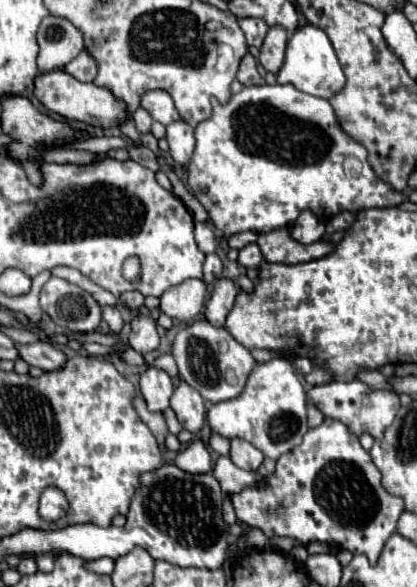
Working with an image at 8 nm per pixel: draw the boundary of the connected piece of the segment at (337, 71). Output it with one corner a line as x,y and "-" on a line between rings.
306,24
304,28
298,28
292,34
286,48
286,60
278,72
278,84
294,84
302,92
318,96
318,98
326,98
326,100
344,88
346,76
342,72
342,66
324,30
312,24

